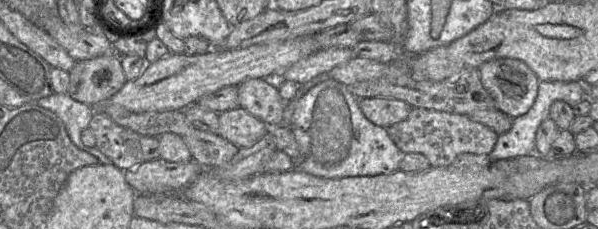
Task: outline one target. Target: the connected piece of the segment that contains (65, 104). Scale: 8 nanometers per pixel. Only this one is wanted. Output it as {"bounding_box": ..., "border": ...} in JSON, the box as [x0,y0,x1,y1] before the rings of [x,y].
{"bounding_box":[37,93,112,165],"border":[[[52,93],[39,99],[37,105],[52,111],[60,118],[70,140],[77,148],[95,156],[102,165],[112,164],[111,160],[97,147],[88,147],[83,144],[81,139],[81,132],[88,128],[90,120],[95,114],[95,107],[74,100],[67,93]]]}

